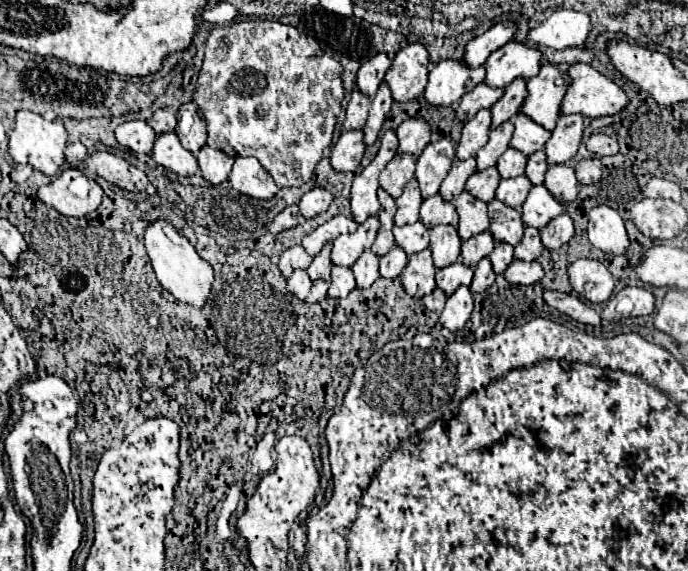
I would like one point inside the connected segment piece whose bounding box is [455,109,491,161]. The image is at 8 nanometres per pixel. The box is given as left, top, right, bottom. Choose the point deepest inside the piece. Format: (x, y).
(475, 133)

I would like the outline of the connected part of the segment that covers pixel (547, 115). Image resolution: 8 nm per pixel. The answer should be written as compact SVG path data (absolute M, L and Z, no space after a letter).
M543 65L541 71L527 81L529 95L519 107L519 111L547 131L553 131L567 85L569 75L563 69L555 65Z

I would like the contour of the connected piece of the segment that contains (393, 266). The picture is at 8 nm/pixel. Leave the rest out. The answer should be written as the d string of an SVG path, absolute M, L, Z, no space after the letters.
M393 247L387 255L381 257L379 273L383 279L395 279L403 273L405 265L407 265L407 255L399 247Z

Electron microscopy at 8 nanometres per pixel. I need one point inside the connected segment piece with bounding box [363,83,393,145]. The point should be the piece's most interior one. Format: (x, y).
(380, 104)

